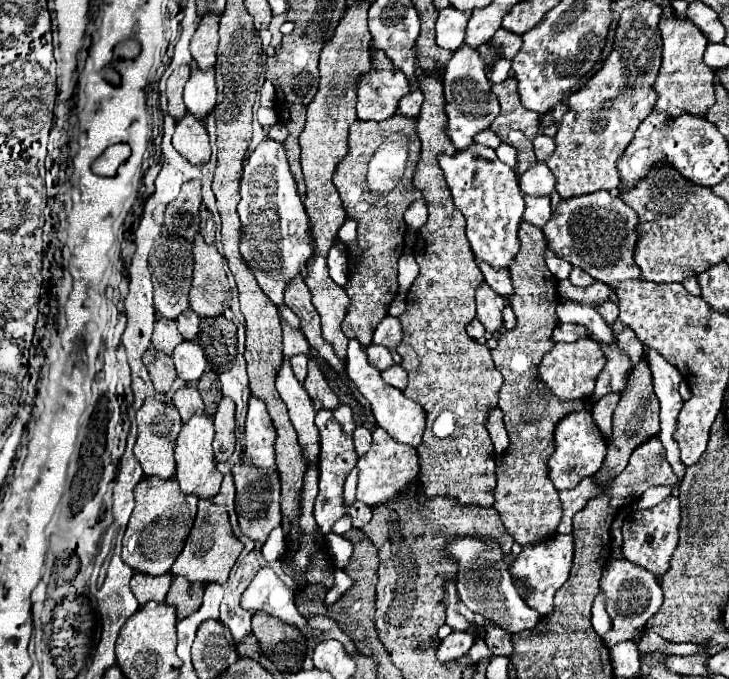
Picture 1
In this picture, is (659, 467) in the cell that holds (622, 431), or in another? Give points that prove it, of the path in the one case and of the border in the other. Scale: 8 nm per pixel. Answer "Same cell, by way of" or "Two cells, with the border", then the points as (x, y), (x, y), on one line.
Two cells, with the border (604, 483), (608, 479), (618, 476), (625, 469), (633, 450), (639, 444), (648, 440), (651, 436), (659, 435)

